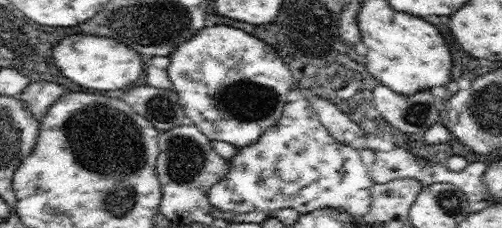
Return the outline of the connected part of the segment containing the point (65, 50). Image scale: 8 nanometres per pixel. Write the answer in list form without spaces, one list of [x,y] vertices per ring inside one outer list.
[[[73,34],[73,36],[63,38],[53,48],[53,58],[61,74],[73,80],[75,84],[93,88],[93,90],[117,90],[117,88],[127,88],[133,85],[137,78],[145,72],[147,66],[147,59],[137,54],[135,50],[127,46],[119,46],[119,50],[121,52],[117,52],[117,40],[103,38],[103,36]]]

